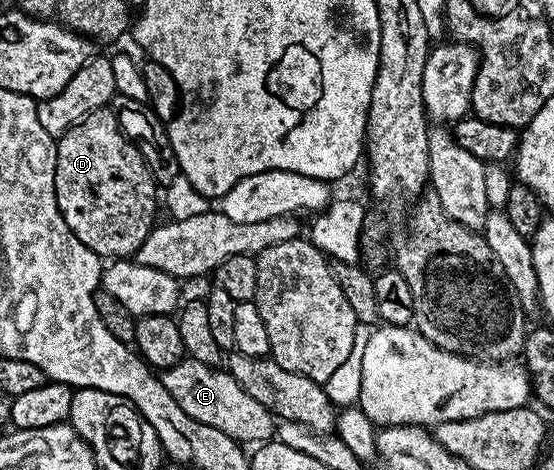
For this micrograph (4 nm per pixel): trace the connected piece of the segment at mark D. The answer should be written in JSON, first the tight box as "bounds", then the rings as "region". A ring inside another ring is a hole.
{"bounds":[55,108,159,260],"region":[[[102,108],[91,112],[82,122],[76,122],[66,134],[56,139],[57,144],[57,163],[55,164],[55,196],[59,204],[59,212],[63,216],[63,220],[67,224],[67,228],[71,228],[71,232],[75,232],[75,236],[83,244],[87,244],[87,248],[91,248],[102,259],[105,260],[125,260],[130,256],[136,255],[137,249],[143,244],[143,240],[147,240],[147,236],[153,230],[157,214],[157,202],[159,206],[159,187],[157,181],[153,179],[153,174],[147,168],[147,164],[143,160],[143,156],[139,152],[139,148],[135,143],[130,142],[126,138],[125,133],[121,131],[121,125],[117,119],[117,111],[112,108]]]}

